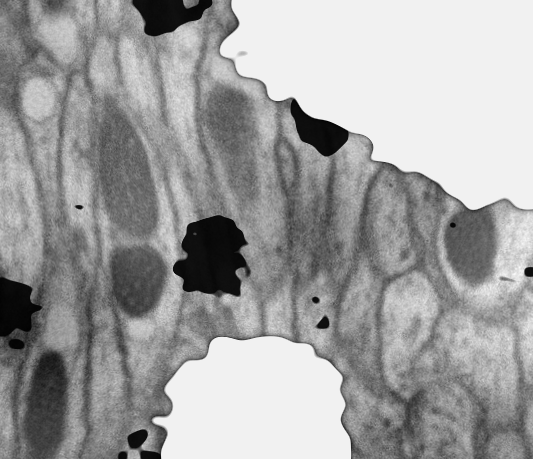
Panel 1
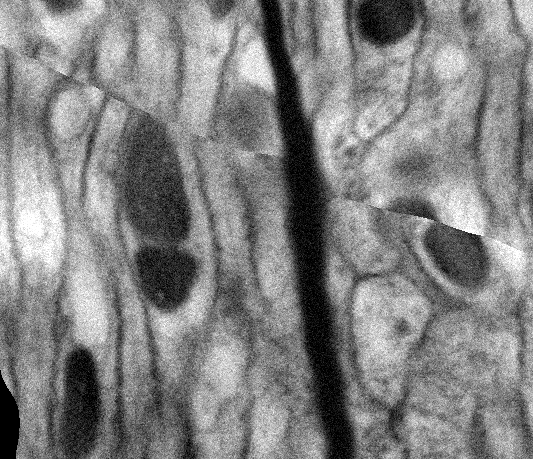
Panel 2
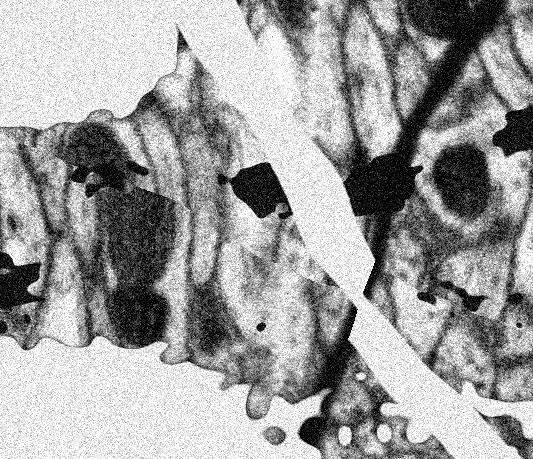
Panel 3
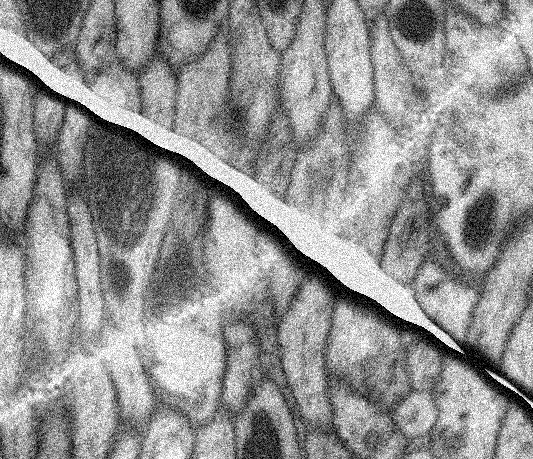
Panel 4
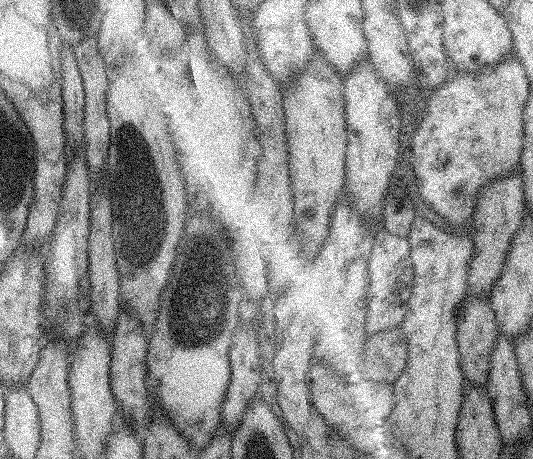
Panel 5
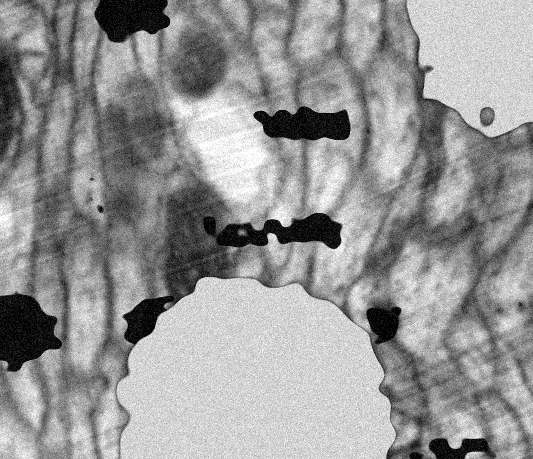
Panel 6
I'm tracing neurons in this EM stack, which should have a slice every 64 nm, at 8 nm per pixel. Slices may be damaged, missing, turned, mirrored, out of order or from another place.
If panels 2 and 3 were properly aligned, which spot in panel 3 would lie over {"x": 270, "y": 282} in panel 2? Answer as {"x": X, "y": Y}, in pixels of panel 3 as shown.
{"x": 242, "y": 322}

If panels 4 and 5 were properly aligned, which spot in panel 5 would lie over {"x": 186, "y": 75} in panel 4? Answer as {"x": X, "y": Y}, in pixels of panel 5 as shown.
{"x": 174, "y": 75}

